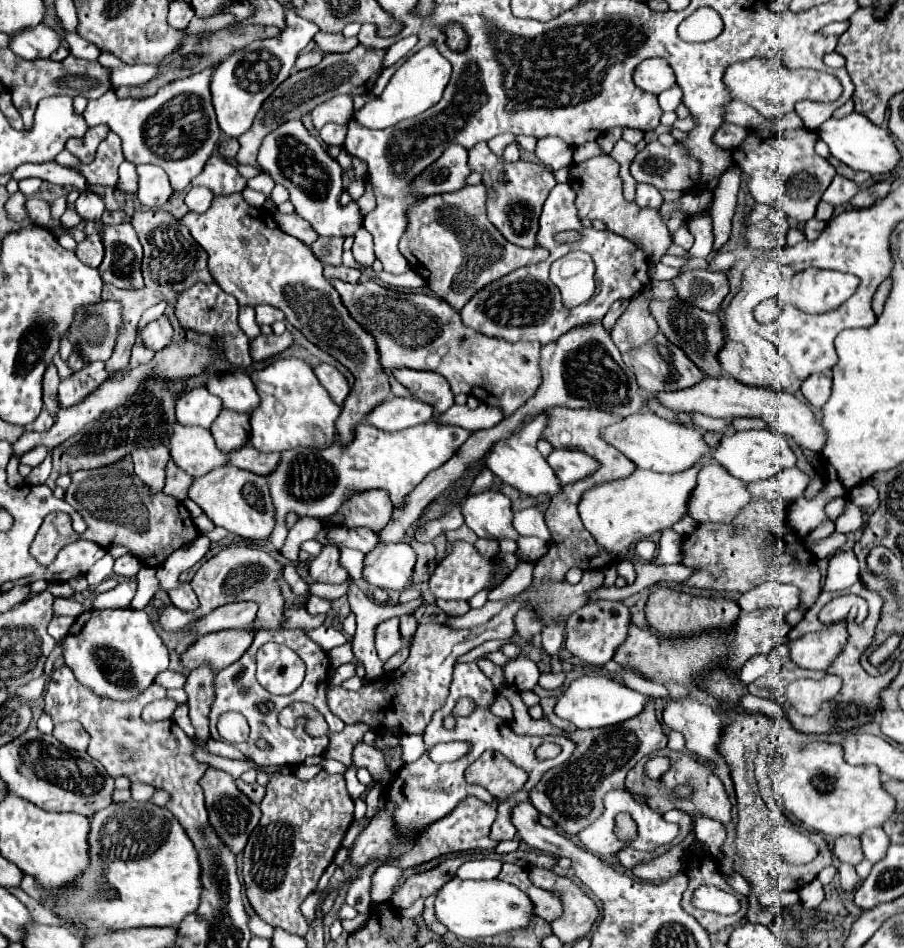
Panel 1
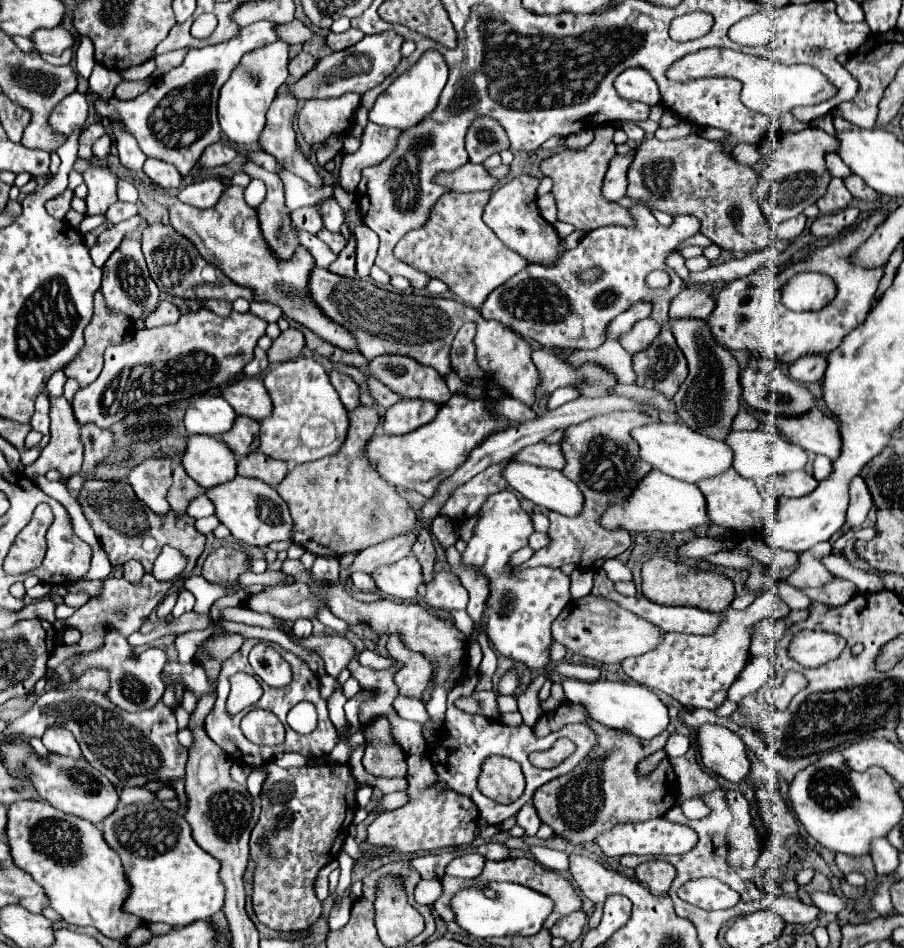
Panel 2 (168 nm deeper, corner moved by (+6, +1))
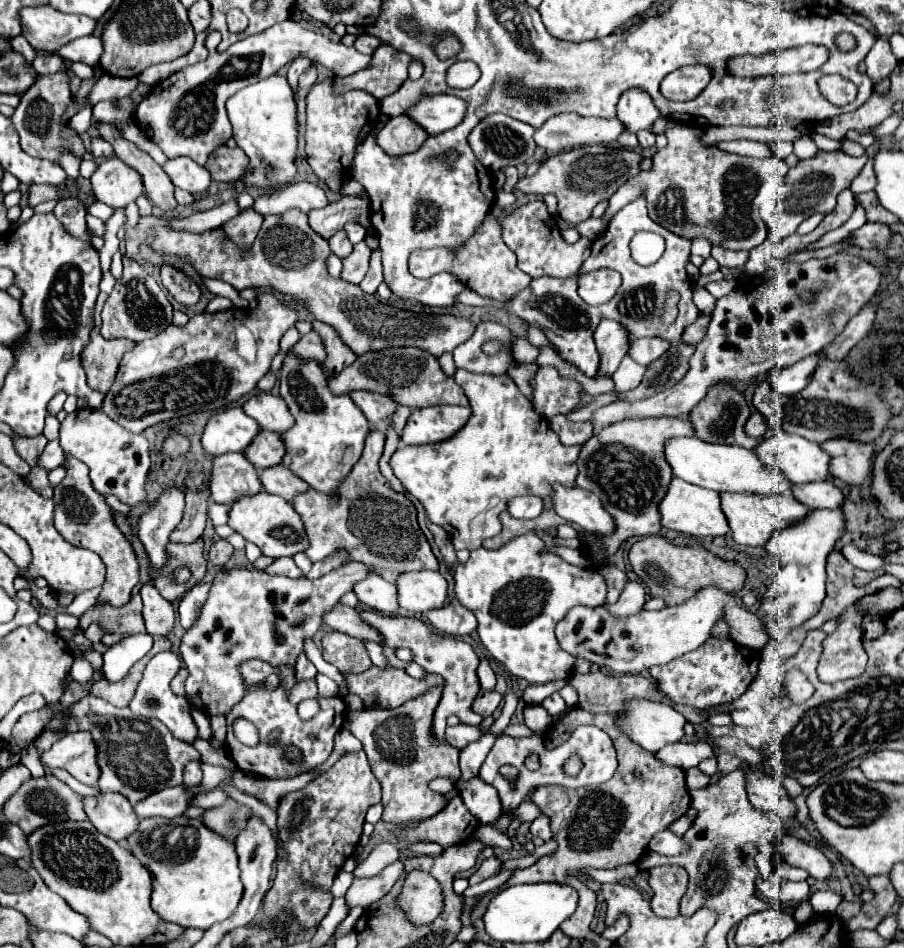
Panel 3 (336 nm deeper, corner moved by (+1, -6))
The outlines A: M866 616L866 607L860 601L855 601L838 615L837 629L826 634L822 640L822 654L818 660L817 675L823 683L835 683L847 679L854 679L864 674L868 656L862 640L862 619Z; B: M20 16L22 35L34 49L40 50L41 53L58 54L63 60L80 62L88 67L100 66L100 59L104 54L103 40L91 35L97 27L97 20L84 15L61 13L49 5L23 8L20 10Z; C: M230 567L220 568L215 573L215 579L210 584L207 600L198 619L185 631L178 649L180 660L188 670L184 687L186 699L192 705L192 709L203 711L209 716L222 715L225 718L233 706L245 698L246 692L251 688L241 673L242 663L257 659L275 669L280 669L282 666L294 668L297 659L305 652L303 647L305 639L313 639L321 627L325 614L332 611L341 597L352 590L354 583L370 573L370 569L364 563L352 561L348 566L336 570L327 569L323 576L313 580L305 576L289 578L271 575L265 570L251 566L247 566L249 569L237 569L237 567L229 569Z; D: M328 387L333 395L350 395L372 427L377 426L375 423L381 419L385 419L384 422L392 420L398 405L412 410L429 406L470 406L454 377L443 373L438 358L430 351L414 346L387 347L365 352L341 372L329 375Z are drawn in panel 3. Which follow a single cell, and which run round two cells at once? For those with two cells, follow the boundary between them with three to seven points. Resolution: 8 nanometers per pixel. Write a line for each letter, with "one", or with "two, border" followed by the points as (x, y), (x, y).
A: one
B: two, border (91, 35), (74, 38), (64, 44), (57, 53)
C: one
D: two, border (349, 394), (354, 390), (373, 390), (382, 394), (388, 394), (398, 404)

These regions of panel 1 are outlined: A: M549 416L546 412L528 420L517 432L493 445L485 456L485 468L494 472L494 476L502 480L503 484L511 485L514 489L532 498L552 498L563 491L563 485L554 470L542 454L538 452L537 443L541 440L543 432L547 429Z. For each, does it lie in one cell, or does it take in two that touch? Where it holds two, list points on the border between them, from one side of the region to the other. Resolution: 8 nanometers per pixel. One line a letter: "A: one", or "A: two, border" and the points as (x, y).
A: one

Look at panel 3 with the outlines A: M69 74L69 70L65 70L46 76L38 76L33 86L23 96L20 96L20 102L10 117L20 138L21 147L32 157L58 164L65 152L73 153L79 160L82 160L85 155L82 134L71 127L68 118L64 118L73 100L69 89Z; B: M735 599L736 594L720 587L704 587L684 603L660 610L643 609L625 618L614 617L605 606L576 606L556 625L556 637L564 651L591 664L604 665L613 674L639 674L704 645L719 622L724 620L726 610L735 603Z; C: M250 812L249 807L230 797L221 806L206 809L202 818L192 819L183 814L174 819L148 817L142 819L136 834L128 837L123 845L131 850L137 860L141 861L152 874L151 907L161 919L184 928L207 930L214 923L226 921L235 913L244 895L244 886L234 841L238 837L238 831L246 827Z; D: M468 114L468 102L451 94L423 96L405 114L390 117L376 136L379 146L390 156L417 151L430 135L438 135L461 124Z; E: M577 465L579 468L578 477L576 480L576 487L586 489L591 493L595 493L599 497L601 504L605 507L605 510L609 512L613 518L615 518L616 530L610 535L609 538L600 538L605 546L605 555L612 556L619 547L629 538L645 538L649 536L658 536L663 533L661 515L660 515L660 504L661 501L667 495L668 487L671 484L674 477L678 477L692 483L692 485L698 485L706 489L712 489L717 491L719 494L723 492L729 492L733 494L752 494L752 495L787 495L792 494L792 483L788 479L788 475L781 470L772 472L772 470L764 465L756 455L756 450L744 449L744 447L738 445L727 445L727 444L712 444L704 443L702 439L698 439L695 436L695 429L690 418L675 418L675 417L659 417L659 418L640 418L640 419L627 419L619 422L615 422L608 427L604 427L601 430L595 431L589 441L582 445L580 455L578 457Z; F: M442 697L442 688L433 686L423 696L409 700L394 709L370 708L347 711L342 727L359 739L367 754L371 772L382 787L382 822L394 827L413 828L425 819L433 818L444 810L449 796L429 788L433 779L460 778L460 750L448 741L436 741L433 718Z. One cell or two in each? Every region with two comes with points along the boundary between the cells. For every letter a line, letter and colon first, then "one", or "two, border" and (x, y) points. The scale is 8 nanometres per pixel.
A: one
B: one
C: two, border (202, 818), (213, 830), (233, 842)
D: two, border (405, 114), (410, 115), (429, 135)
E: two, border (694, 436), (673, 437), (665, 445), (663, 450), (664, 457), (674, 476)
F: one

